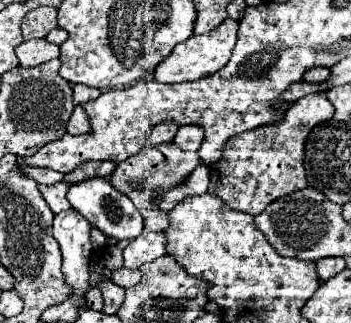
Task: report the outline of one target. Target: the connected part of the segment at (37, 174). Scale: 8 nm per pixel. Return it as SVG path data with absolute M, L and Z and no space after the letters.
M23 158L17 160L19 168L29 176L33 178L37 184L57 184L63 180L61 172L55 172L55 170L49 170L49 168L37 168L37 166L27 166Z

